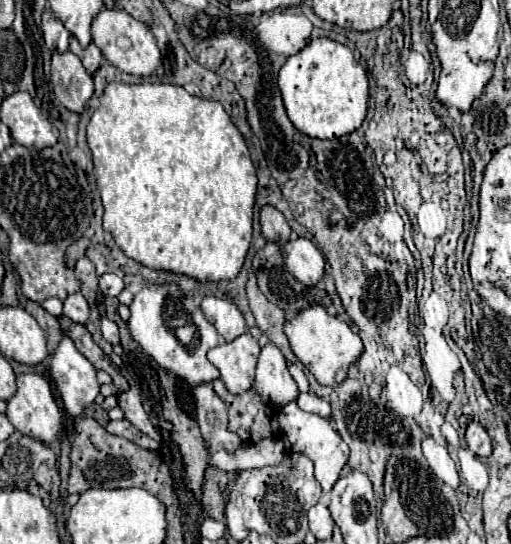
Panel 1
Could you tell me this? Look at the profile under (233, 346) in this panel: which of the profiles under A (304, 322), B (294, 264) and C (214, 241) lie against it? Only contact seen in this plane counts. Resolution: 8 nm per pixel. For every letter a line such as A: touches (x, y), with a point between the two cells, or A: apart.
A: apart
B: apart
C: apart

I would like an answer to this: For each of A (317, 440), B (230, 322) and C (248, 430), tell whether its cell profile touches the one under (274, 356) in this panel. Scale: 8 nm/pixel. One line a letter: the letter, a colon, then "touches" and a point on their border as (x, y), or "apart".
A: touches (286, 404)
B: apart
C: touches (261, 398)

